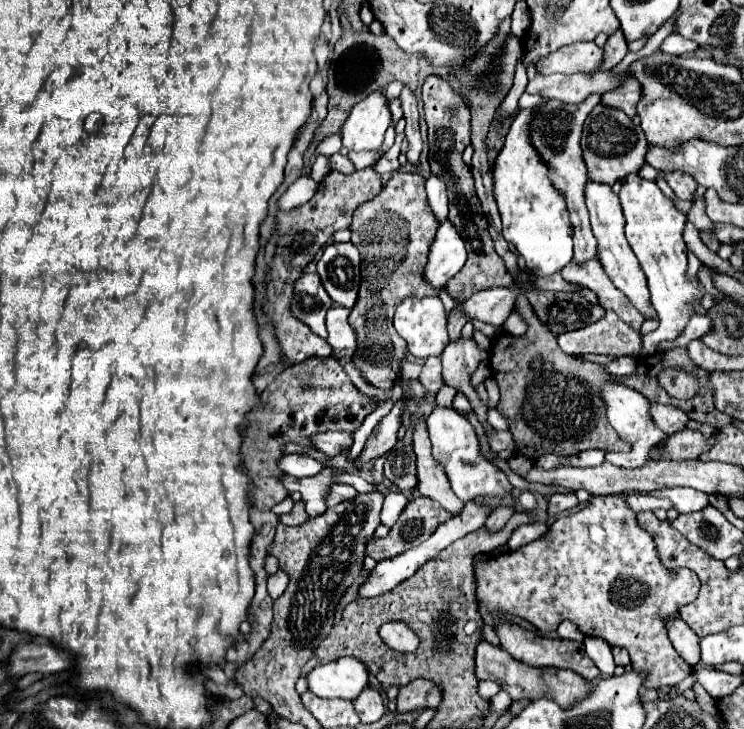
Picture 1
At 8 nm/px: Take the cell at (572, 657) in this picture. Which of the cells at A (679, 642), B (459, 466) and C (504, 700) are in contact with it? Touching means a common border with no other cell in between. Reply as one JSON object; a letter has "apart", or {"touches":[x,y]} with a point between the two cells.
{"A":"apart","B":"apart","C":"apart"}

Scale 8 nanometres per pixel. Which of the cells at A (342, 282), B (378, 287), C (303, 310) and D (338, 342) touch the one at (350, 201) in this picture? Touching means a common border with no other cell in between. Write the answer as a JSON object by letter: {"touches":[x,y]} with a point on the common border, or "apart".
{"A":{"touches":[324,247]},"B":{"touches":[364,203]},"C":{"touches":[296,317]},"D":{"touches":[330,346]}}

